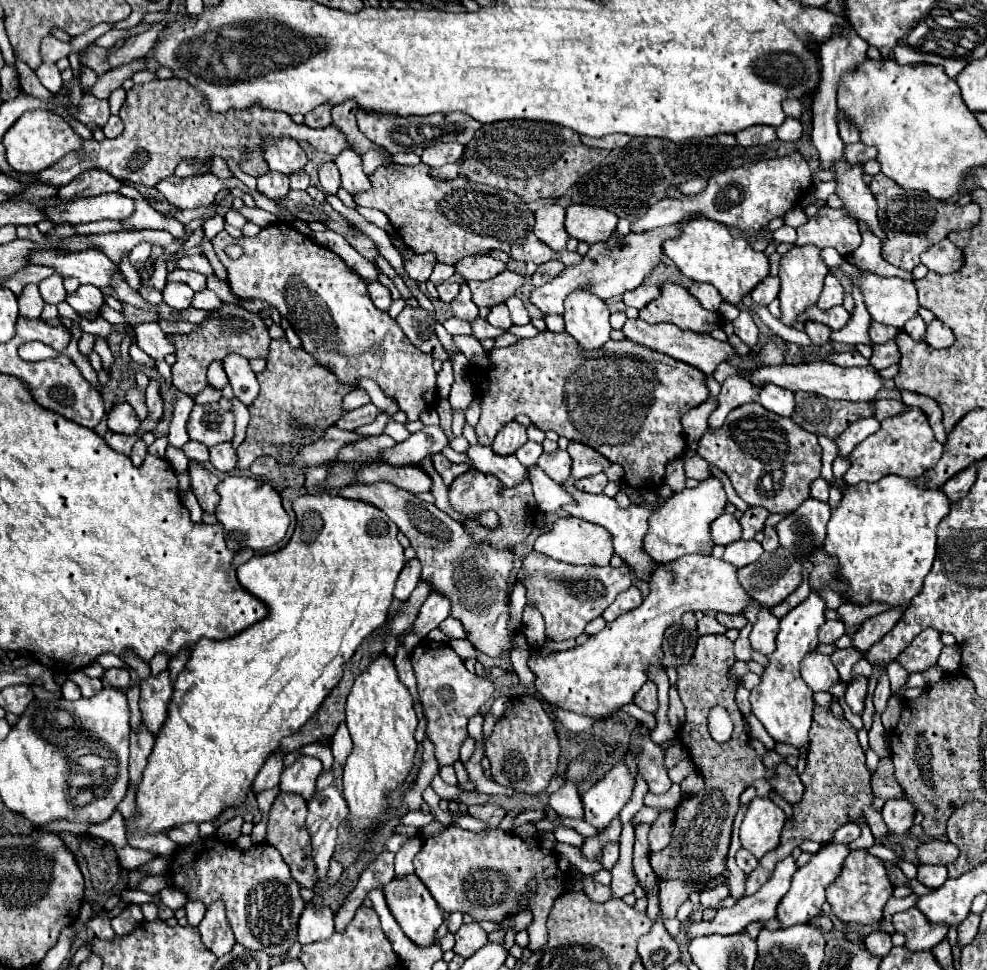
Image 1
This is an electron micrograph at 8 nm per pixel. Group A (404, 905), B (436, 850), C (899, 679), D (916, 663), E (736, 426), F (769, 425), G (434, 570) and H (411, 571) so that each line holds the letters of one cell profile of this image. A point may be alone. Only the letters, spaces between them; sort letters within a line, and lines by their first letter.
A
B
C
D
E F
G
H

